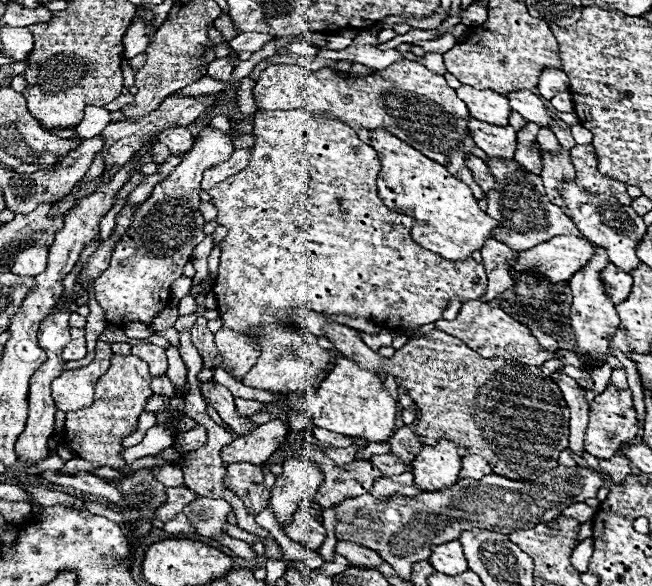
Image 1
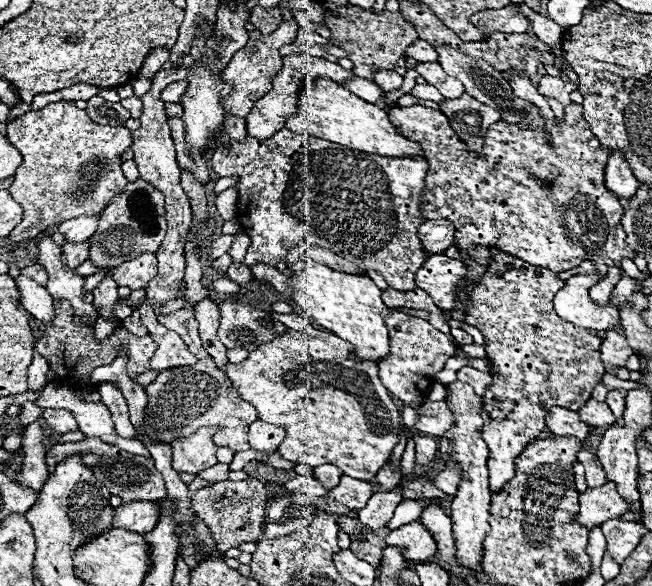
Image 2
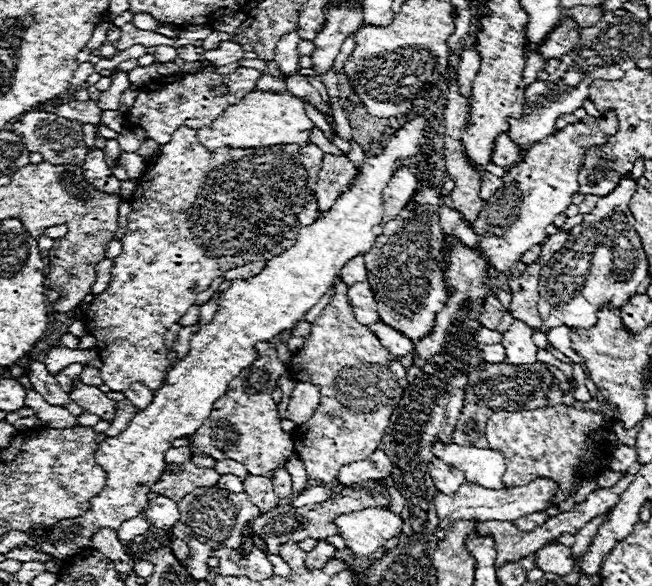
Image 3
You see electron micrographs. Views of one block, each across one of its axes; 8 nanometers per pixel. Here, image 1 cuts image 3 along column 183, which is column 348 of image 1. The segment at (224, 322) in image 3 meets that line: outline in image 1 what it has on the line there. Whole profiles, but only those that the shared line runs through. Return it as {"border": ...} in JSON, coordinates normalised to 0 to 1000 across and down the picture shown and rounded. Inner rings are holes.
{"border":[[[521,608],[515,611],[512,631],[491,652],[485,669],[466,679],[472,703],[482,706],[488,730],[528,741],[534,747],[555,744],[567,754],[592,754],[604,741],[607,727],[607,683],[589,666],[580,638],[546,625],[540,614]]]}

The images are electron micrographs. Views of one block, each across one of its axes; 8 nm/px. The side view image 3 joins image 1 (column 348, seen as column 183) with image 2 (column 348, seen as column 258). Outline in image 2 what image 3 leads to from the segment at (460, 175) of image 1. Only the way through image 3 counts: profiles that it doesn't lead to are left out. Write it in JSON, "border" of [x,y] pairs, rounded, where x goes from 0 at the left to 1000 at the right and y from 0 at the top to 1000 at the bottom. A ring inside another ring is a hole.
{"border":[[[454,89],[448,96],[436,96],[436,113],[433,119],[423,126],[420,140],[417,140],[417,154],[402,167],[396,171],[390,181],[387,181],[387,191],[377,198],[377,222],[380,222],[380,232],[387,235],[396,235],[396,239],[408,239],[408,235],[417,235],[426,222],[436,218],[436,208],[445,195],[451,195],[451,184],[454,184],[454,174],[457,174],[457,154],[466,140],[475,140],[488,130],[503,130],[509,133],[512,140],[518,143],[528,143],[528,137],[534,137],[540,130],[540,123],[534,119],[525,119],[518,109],[512,106],[503,106],[497,99],[482,99],[475,96],[472,89]]]}

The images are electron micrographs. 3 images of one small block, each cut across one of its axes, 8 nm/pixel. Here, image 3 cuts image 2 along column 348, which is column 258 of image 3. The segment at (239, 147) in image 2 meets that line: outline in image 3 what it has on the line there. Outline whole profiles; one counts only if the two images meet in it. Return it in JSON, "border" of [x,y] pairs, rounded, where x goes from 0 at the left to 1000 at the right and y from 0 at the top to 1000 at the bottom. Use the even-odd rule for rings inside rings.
{"border":[[[273,218],[273,225],[267,225],[264,239],[258,246],[245,249],[242,276],[227,280],[227,287],[215,300],[215,311],[212,311],[212,317],[206,324],[206,338],[199,341],[202,362],[196,369],[196,396],[187,406],[187,430],[184,430],[184,437],[175,440],[178,454],[172,457],[169,488],[156,502],[150,502],[144,509],[144,515],[132,529],[132,543],[129,543],[129,553],[138,553],[138,556],[132,556],[132,570],[147,577],[150,608],[156,614],[156,628],[153,628],[156,648],[160,648],[160,655],[169,666],[190,669],[202,652],[218,652],[230,666],[242,666],[252,655],[255,635],[261,628],[261,614],[255,611],[258,594],[255,594],[248,573],[255,570],[255,563],[264,553],[270,553],[285,536],[285,529],[298,519],[301,502],[307,502],[316,491],[322,491],[325,478],[340,471],[353,457],[377,454],[380,447],[396,447],[396,444],[405,444],[405,447],[417,444],[420,437],[426,437],[439,423],[451,420],[460,389],[475,386],[475,382],[482,382],[482,375],[488,375],[488,345],[485,345],[485,334],[482,334],[482,314],[488,311],[488,290],[494,283],[494,266],[497,266],[497,259],[485,246],[433,249],[433,253],[380,253],[380,256],[337,253],[334,259],[316,259],[316,253],[310,253],[310,246],[304,246],[301,222],[294,222],[294,218]]]}

